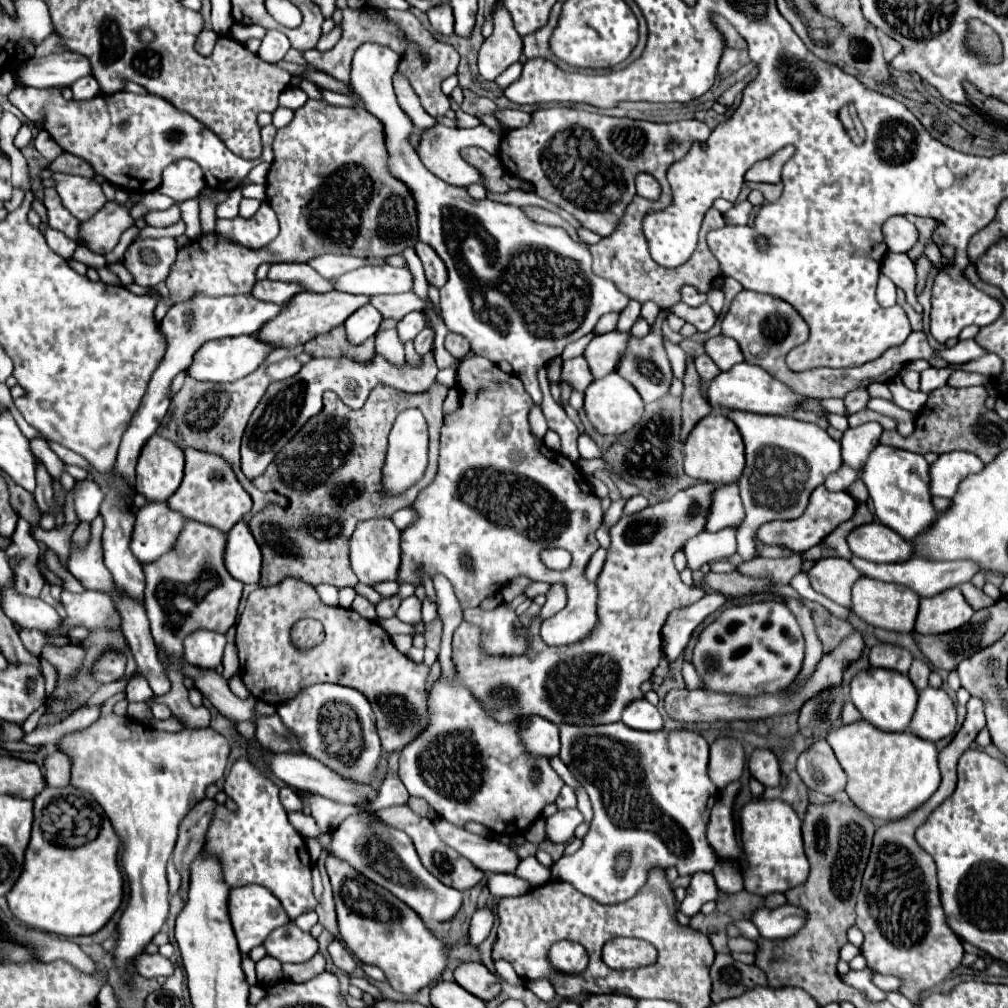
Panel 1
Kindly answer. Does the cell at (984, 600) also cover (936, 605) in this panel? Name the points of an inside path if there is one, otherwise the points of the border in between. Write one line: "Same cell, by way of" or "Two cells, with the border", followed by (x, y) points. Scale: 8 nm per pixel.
Two cells, with the border (959, 587), (963, 596), (965, 596), (965, 600), (976, 611)

